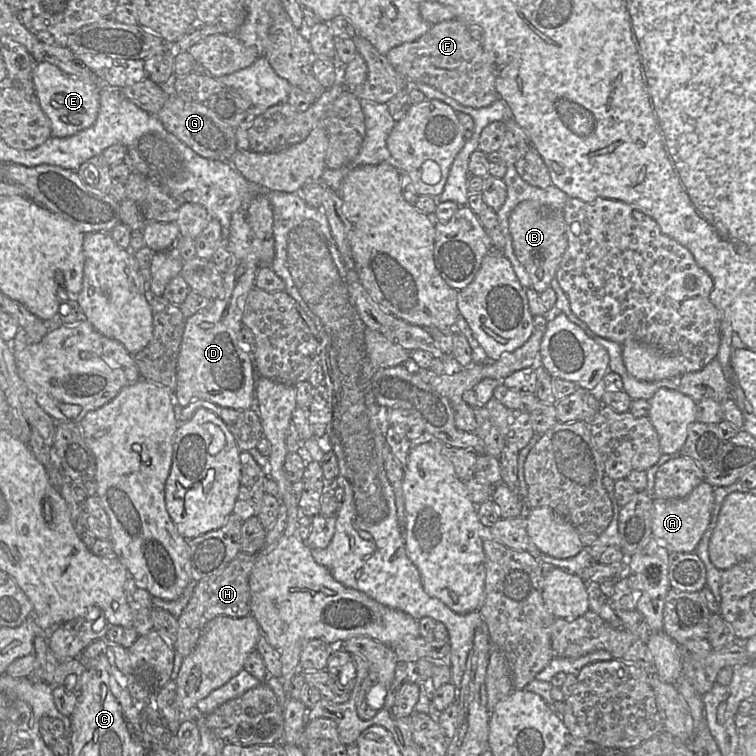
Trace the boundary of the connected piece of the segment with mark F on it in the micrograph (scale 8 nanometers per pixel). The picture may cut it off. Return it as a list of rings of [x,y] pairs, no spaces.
[[[459,19],[431,26],[417,40],[392,48],[386,57],[408,83],[424,83],[432,86],[461,105],[483,108],[500,98],[481,43]]]

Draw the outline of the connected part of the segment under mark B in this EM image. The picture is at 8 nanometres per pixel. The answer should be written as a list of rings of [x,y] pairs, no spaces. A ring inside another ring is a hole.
[[[523,201],[510,214],[509,231],[515,255],[529,274],[532,288],[539,294],[542,293],[556,277],[557,269],[567,250],[563,210],[546,207],[535,201]]]

